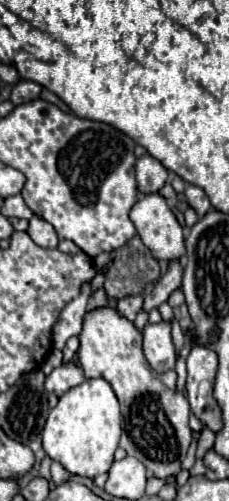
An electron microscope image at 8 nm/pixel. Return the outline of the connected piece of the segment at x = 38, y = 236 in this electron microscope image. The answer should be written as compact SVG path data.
M36 215L30 219L28 235L40 247L48 247L48 249L56 249L58 247L58 237L56 237L56 231L52 229L52 225L46 223L44 219L36 217Z

